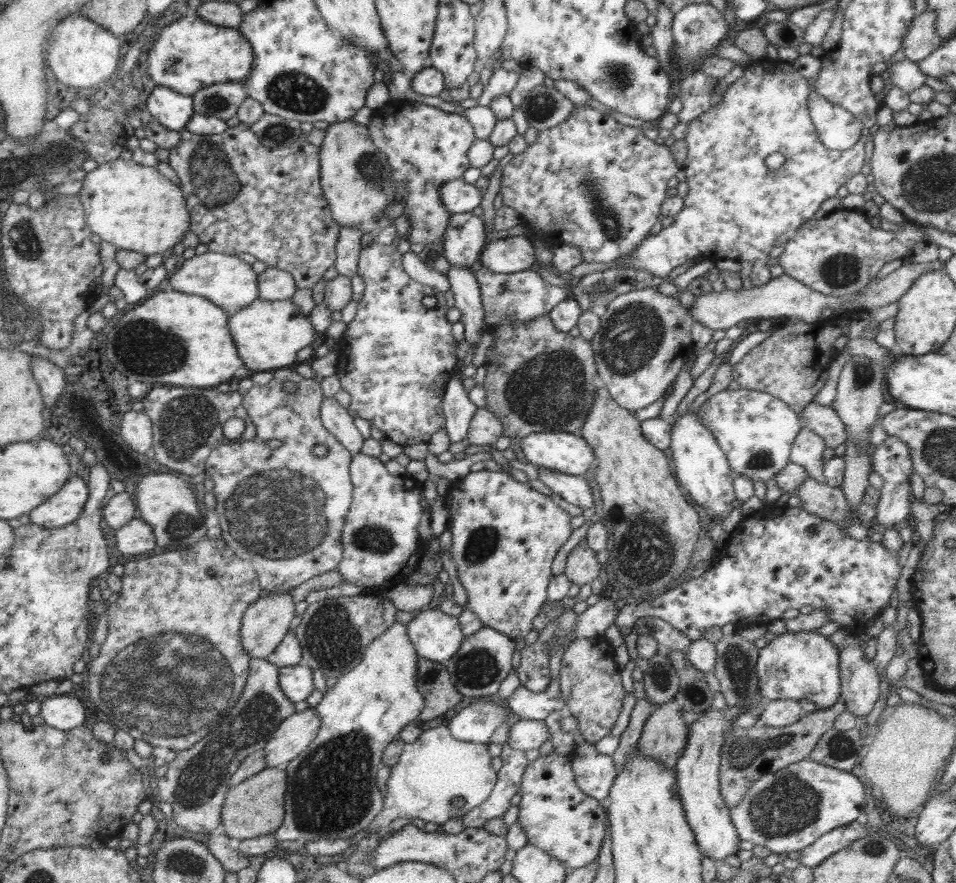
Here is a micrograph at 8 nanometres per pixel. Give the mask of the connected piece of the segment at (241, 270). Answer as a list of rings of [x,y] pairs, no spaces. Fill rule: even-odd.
[[[210,252],[181,260],[178,270],[168,280],[174,291],[203,296],[217,304],[228,316],[258,299],[258,275],[251,265],[236,255]]]

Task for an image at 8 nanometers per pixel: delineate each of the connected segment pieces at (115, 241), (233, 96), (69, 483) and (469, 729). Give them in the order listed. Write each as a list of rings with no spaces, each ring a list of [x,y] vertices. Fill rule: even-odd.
[[[118,158],[88,172],[82,180],[80,201],[86,226],[118,249],[142,254],[160,254],[182,240],[192,219],[180,187],[158,172],[156,167],[138,165],[134,160]]]
[[[242,82],[213,84],[192,95],[194,112],[227,121],[237,115],[238,107],[246,97]]]
[[[71,475],[57,493],[29,512],[29,518],[46,529],[66,526],[81,515],[88,495],[84,480]]]
[[[486,698],[460,710],[448,720],[447,727],[456,740],[485,744],[494,730],[506,722],[508,713],[504,701]]]

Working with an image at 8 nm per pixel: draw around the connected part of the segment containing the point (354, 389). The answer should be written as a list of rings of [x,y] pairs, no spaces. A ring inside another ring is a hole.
[[[374,240],[370,246],[364,245],[361,250],[357,274],[364,281],[366,289],[358,303],[356,316],[347,324],[343,336],[337,342],[339,357],[335,375],[341,388],[351,396],[347,408],[350,416],[370,420],[386,439],[405,447],[428,443],[430,436],[438,429],[445,429],[446,418],[441,404],[446,385],[457,372],[458,342],[452,336],[452,324],[446,319],[448,308],[444,293],[408,277],[402,266],[403,254],[396,247],[394,244],[382,245]],[[424,296],[435,296],[438,300],[436,307],[424,307]]]

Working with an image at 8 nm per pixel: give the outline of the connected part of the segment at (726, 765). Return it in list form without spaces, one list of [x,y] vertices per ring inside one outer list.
[[[840,700],[826,709],[816,708],[788,726],[774,727],[758,723],[750,728],[733,727],[729,730],[720,748],[719,783],[725,805],[729,809],[736,808],[751,784],[764,774],[774,774],[790,764],[807,759],[820,737],[833,728],[836,717],[846,710],[846,704]]]

